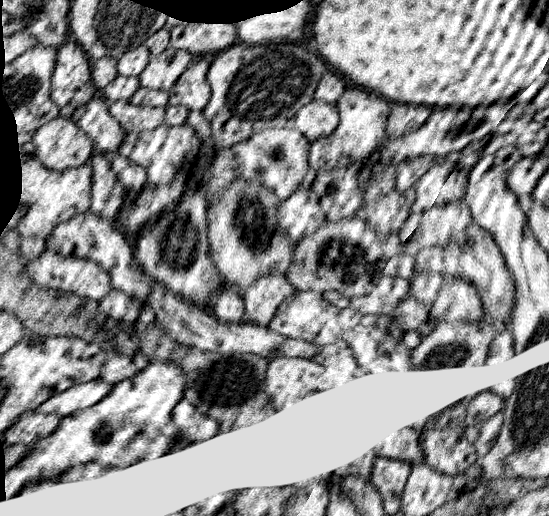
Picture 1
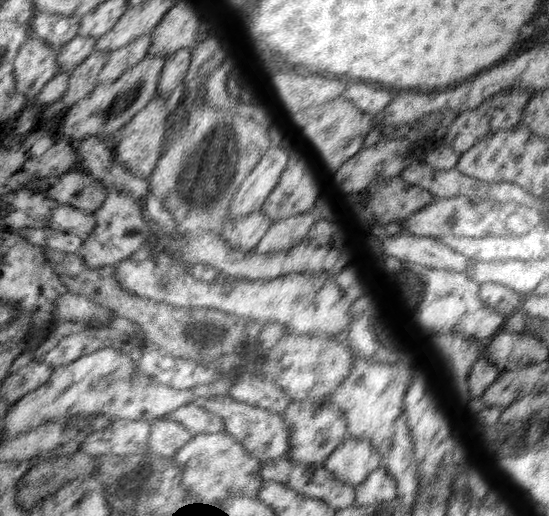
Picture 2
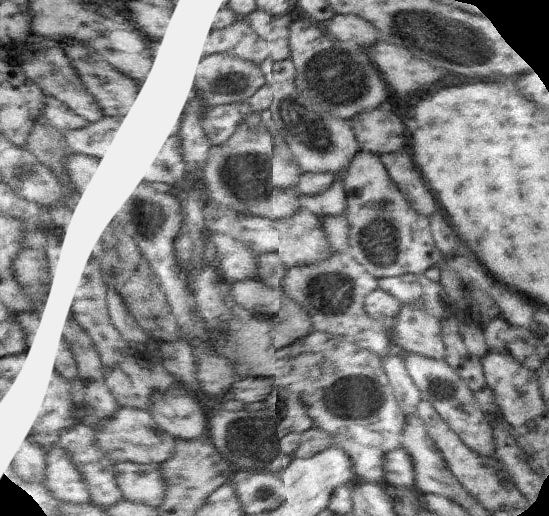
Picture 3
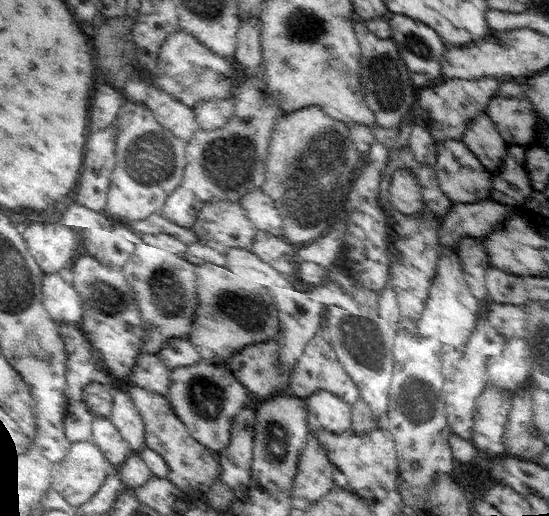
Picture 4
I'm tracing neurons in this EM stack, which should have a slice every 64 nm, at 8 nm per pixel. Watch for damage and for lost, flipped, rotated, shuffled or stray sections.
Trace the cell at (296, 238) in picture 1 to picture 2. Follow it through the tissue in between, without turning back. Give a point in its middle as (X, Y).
(264, 178)

